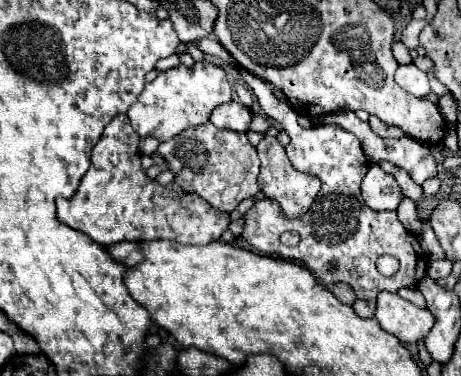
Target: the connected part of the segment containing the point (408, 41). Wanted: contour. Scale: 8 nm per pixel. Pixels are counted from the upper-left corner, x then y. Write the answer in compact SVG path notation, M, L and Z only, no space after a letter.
M428 18L424 20L412 20L400 34L400 42L406 46L406 48L416 48L418 46L418 34L422 32L422 28L428 24Z

